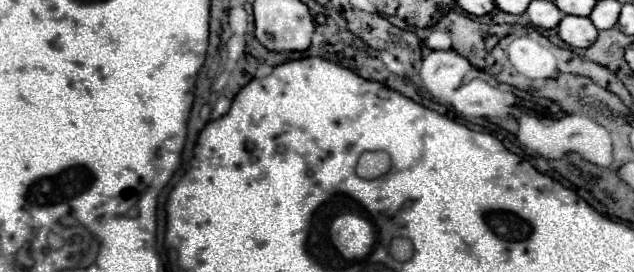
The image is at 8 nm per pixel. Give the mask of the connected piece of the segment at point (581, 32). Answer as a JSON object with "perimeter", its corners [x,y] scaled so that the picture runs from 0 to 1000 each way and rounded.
{"perimeter":[[[890,59],[880,88],[880,132],[905,176],[931,176],[940,154],[943,110],[921,59]]]}

